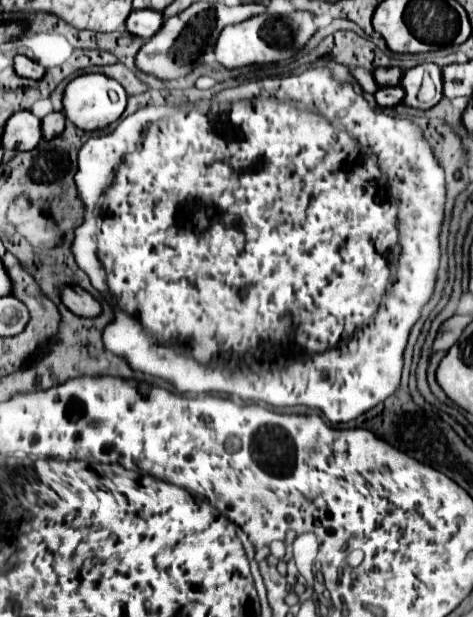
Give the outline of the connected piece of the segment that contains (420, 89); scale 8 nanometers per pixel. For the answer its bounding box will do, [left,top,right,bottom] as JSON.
[402,63,442,109]

